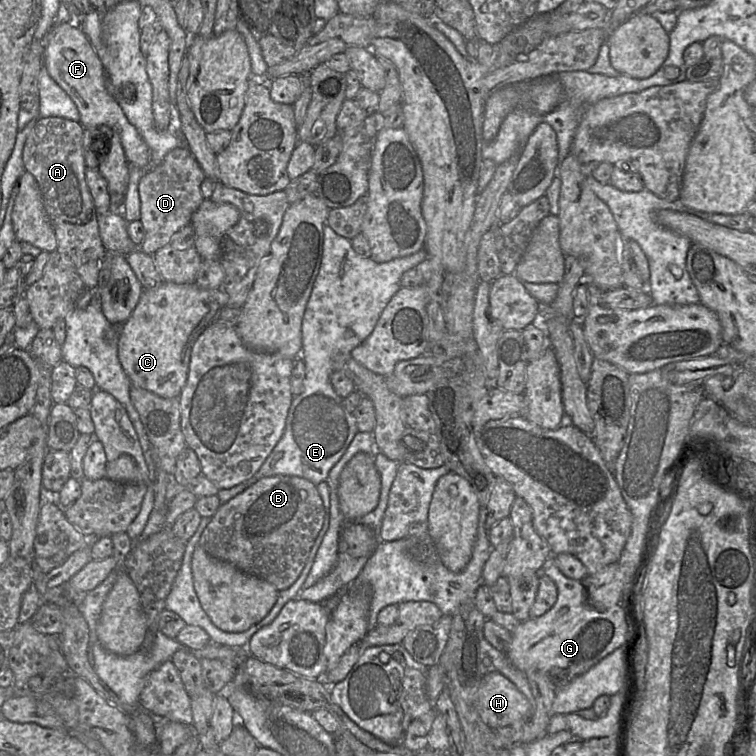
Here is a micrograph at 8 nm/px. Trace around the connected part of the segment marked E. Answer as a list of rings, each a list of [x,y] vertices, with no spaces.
[[[325,224],[321,263],[302,319],[302,352],[300,357],[305,363],[303,390],[292,399],[281,438],[259,470],[249,480],[242,482],[246,484],[246,488],[261,478],[275,475],[298,476],[315,485],[326,481],[330,470],[339,461],[358,432],[353,413],[348,411],[344,398],[336,393],[330,381],[332,372],[336,370],[336,360],[339,365],[339,357],[350,354],[352,349],[371,334],[382,311],[401,288],[402,274],[415,268],[427,257],[425,248],[422,248],[414,254],[377,263],[370,257],[359,256],[353,250],[351,240],[338,235]]]

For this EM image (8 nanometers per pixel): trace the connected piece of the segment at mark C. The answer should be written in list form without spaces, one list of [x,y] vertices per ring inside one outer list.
[[[163,281],[156,288],[143,290],[132,315],[121,325],[118,342],[118,358],[131,384],[163,398],[179,397],[187,380],[192,346],[199,335],[216,320],[227,301],[228,296],[222,287],[204,290],[195,282],[175,284]]]

